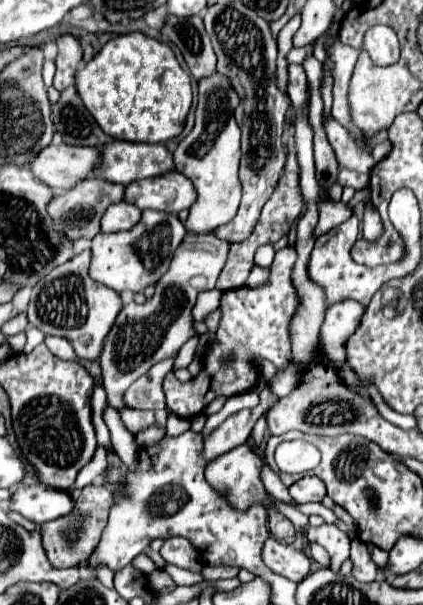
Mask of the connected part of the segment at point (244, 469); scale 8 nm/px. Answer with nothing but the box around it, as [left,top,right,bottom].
[205,445,273,511]

